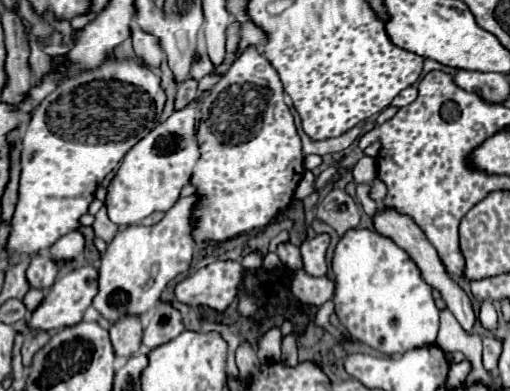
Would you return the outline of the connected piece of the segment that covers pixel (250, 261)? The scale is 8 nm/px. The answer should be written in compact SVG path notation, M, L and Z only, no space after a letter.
M254 249L254 251L250 251L250 253L246 253L244 257L242 257L242 265L246 267L246 269L258 269L260 265L262 265L262 255L260 255L260 251L258 249Z

